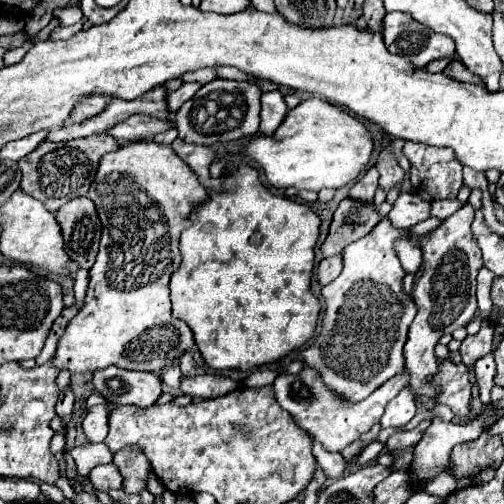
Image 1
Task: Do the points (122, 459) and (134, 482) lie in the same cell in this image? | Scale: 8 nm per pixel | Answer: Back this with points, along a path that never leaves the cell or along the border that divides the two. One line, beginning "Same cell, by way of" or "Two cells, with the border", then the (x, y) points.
Same cell, by way of (127, 470)

